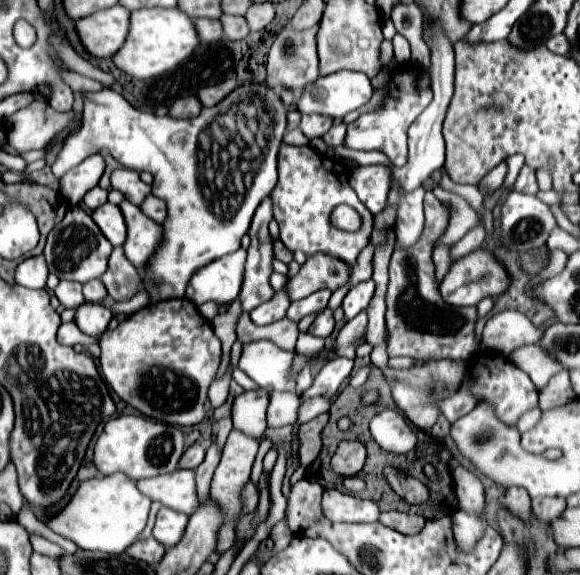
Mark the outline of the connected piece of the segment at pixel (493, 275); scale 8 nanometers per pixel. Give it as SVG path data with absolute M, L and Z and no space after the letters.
M481 248L451 264L447 276L443 278L439 286L439 292L441 292L441 298L453 306L477 306L487 296L497 298L505 294L509 286L511 286L511 278L509 278L507 268L489 250Z

